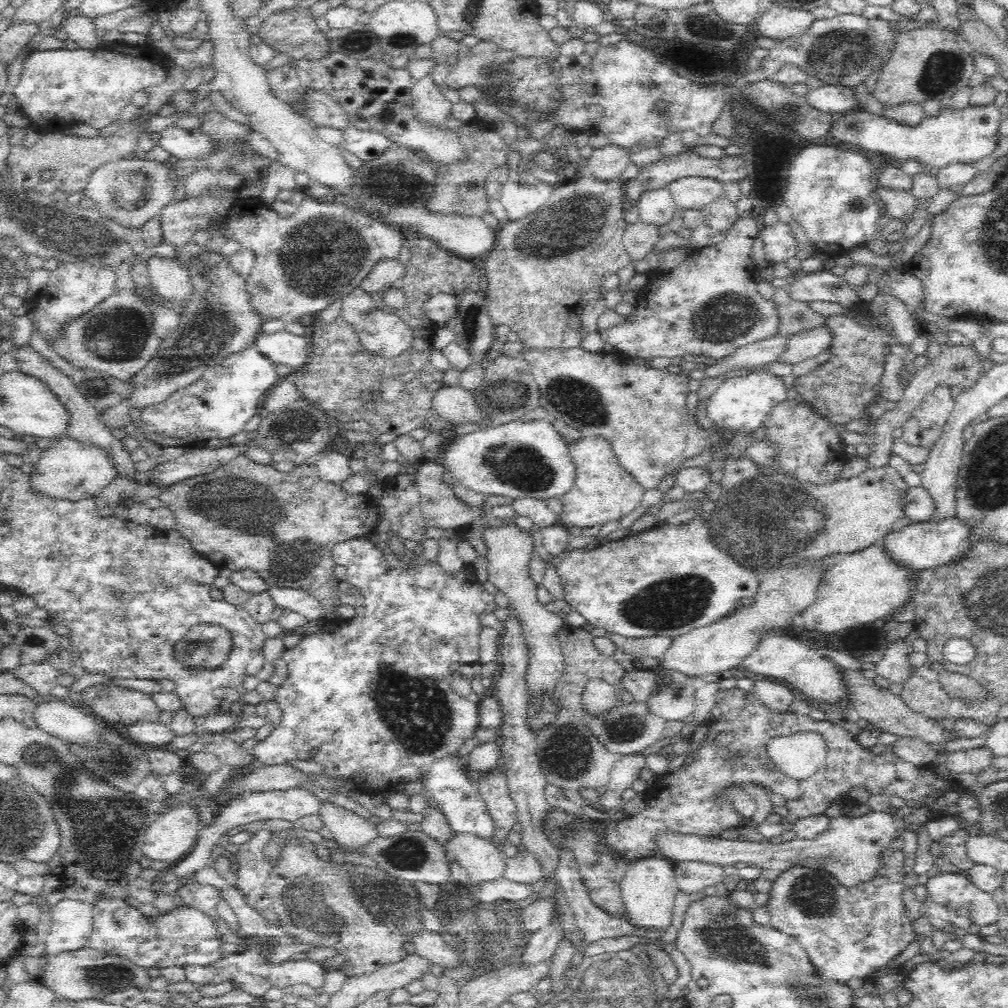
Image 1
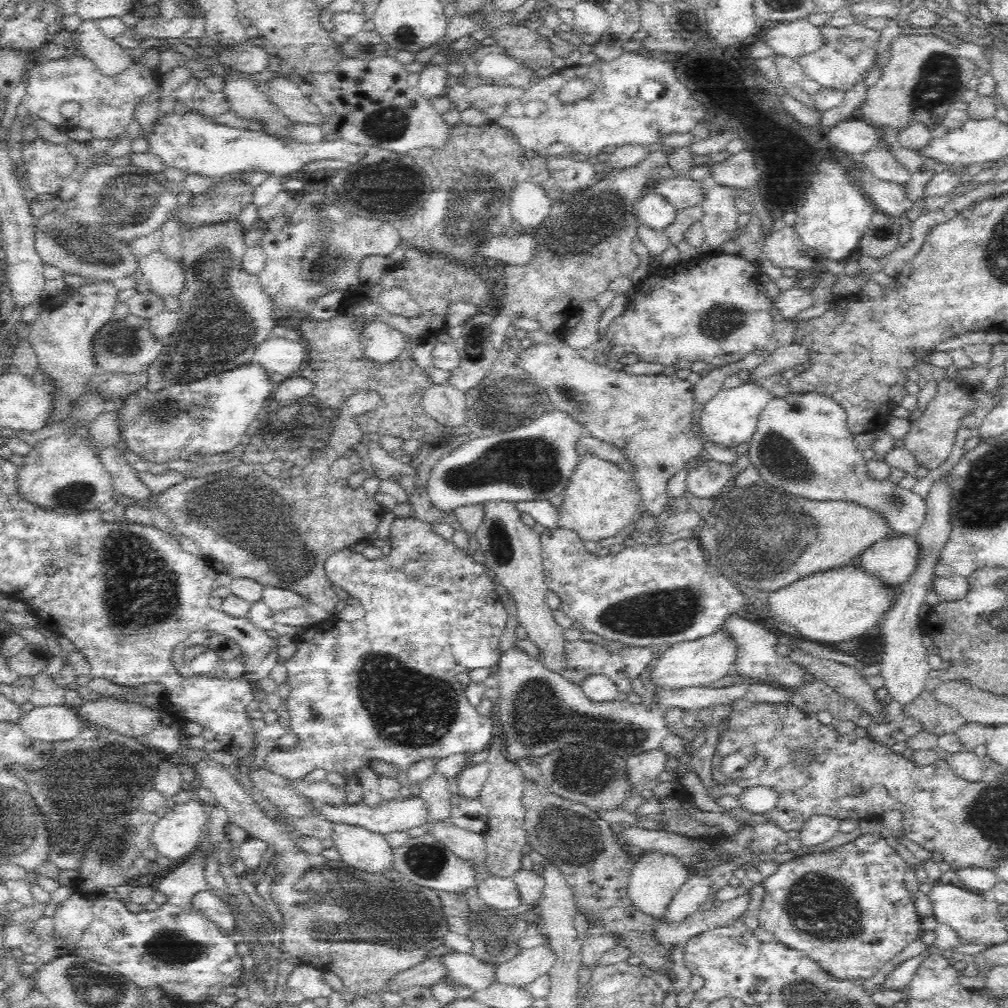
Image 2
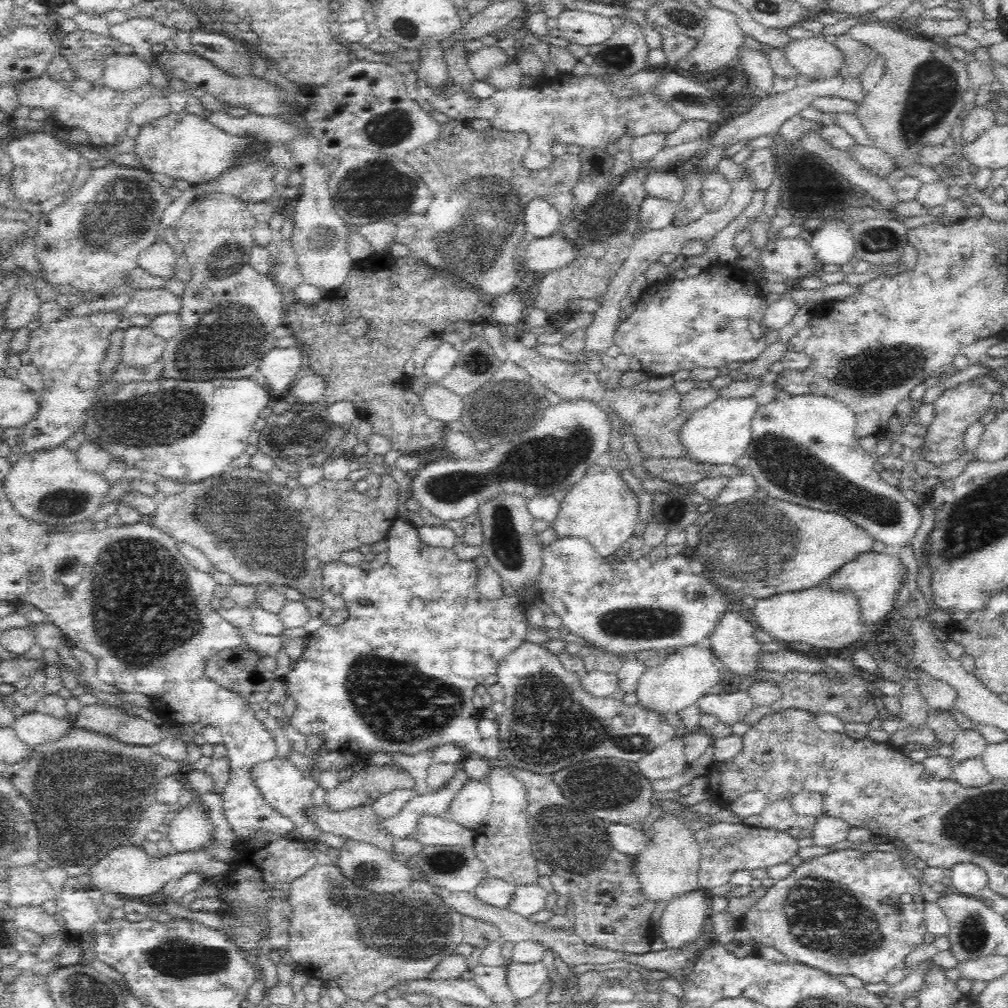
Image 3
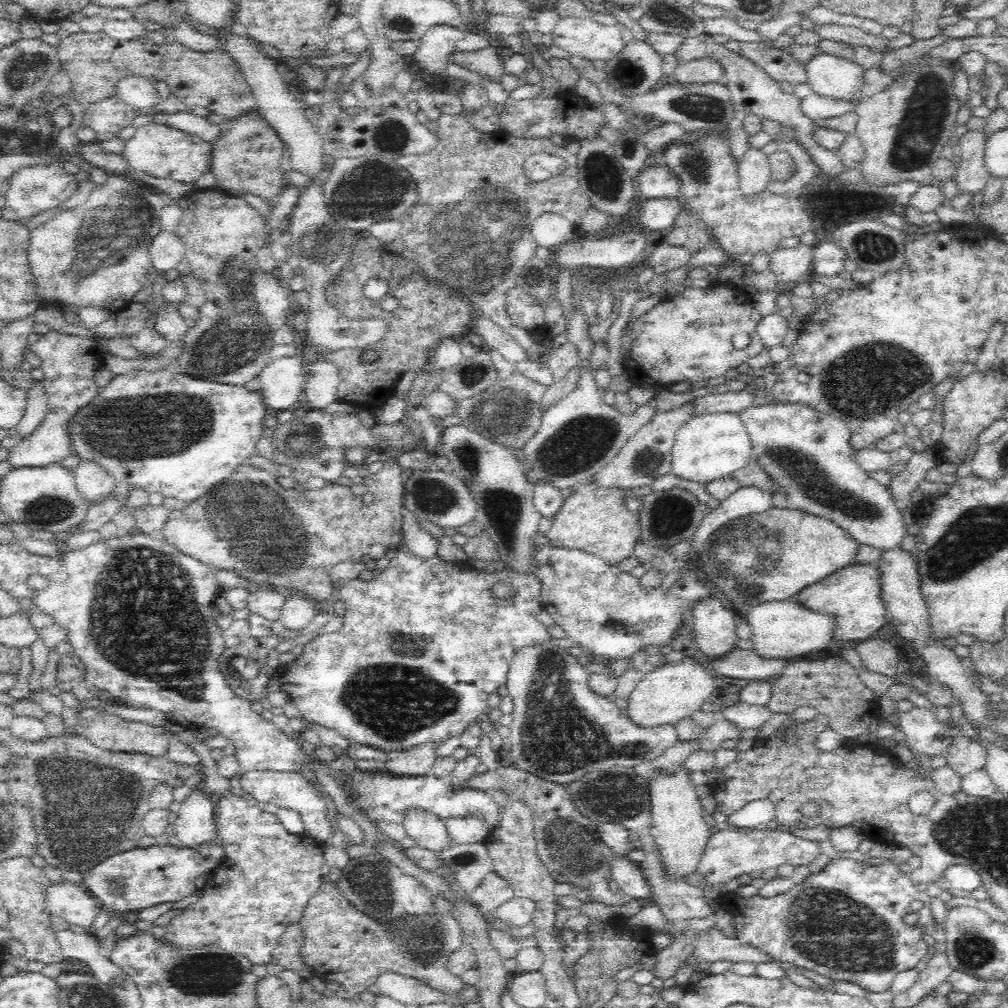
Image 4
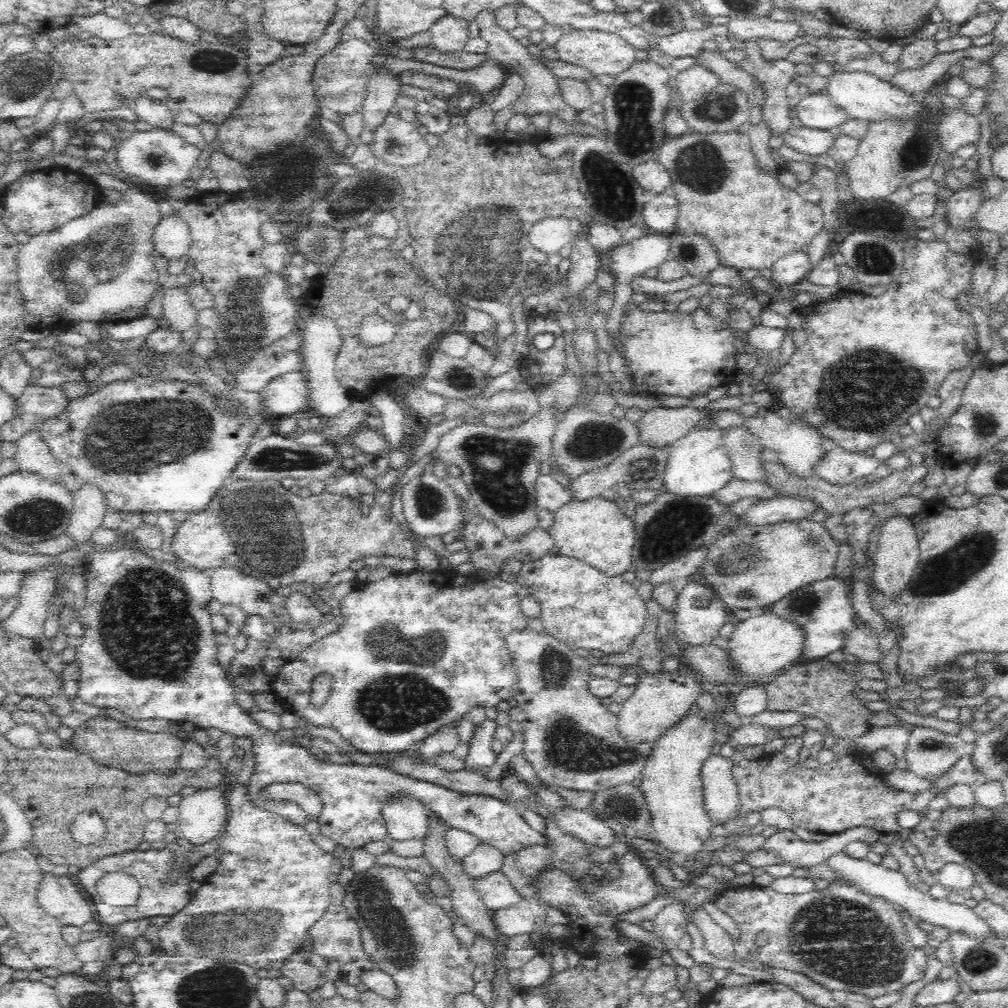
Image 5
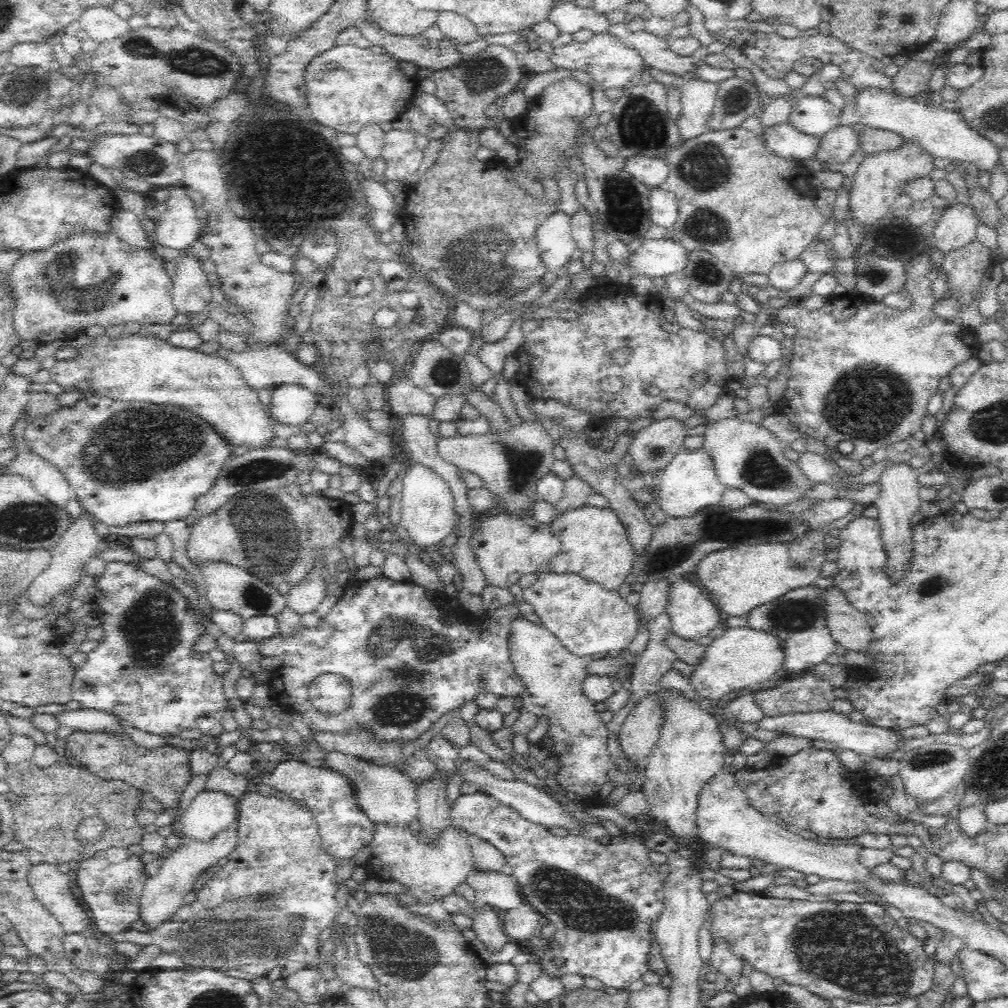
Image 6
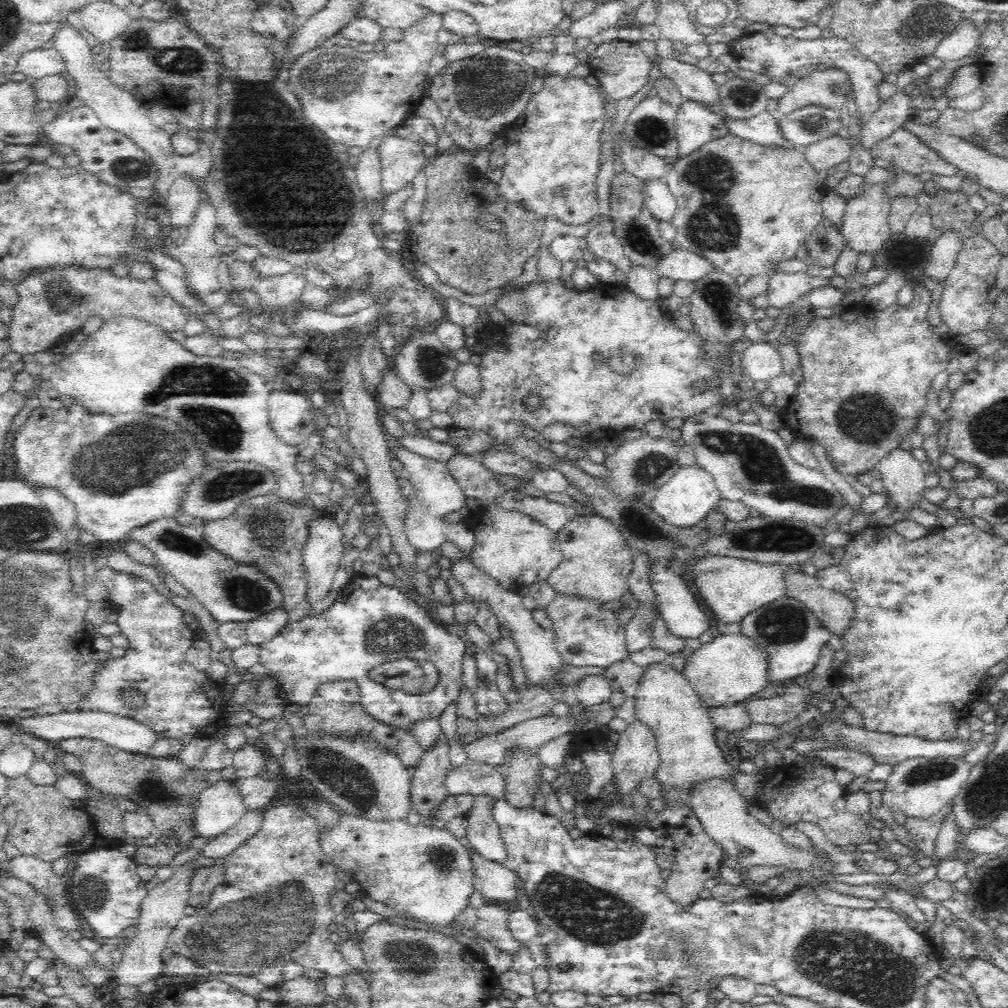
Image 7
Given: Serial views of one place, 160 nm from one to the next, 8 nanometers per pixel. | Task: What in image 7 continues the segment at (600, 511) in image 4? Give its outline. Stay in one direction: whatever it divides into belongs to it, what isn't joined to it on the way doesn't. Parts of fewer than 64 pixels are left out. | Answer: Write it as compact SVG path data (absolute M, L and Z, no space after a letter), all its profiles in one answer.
M599 514L572 518L554 537L562 547L562 562L552 569L547 581L556 592L583 596L606 604L619 601L627 592L627 580L633 567L631 546L608 517Z

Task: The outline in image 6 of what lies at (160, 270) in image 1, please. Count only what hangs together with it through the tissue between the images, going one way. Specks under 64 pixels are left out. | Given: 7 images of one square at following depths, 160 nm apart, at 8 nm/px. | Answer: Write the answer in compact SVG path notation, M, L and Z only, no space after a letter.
M182 185L170 188L166 210L155 223L155 240L160 246L182 251L198 240L200 221L188 193Z

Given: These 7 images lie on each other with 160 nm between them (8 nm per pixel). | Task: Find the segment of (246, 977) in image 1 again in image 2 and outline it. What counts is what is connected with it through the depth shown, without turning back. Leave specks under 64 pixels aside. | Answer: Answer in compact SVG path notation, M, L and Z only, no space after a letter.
M299 964L295 967L294 972L288 976L288 982L286 982L282 988L284 987L286 987L286 989L298 990L301 994L304 994L306 999L329 997L333 992L328 982L323 978L323 972L318 970L316 966L310 964Z

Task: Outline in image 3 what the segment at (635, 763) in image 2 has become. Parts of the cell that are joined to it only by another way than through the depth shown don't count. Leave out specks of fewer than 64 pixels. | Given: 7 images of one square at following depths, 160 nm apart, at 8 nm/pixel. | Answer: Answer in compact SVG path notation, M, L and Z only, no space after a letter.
M676 735L659 748L646 753L636 762L640 774L646 780L653 781L683 772L688 764L684 758L684 746L684 735Z

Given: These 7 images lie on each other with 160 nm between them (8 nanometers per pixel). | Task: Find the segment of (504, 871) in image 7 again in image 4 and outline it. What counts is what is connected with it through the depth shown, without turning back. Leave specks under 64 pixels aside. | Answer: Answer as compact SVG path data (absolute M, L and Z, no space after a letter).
M492 871L485 876L470 894L471 900L482 910L494 912L513 896L512 887L501 876Z

